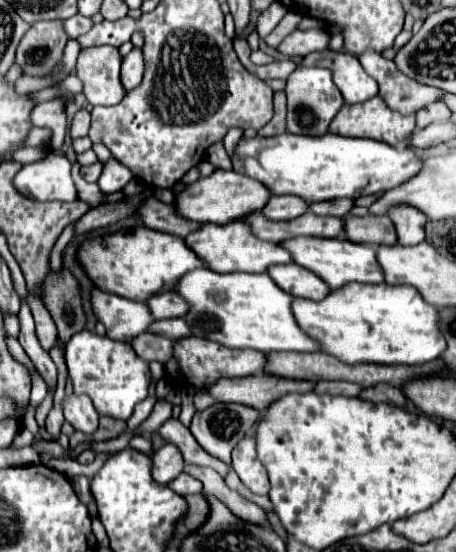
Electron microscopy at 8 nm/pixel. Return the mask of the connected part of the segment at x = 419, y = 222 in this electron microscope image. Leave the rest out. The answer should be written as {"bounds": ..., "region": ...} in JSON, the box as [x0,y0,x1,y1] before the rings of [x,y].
{"bounds":[389,207,427,247],"region":[[[399,207],[389,217],[397,227],[397,237],[403,247],[419,245],[425,241],[425,223],[427,223],[425,215],[413,211],[413,207]]]}

